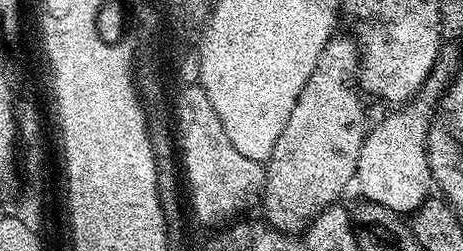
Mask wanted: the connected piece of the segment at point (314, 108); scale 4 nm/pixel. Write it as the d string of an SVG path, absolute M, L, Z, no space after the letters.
M348 34L340 35L319 53L319 61L263 167L264 222L286 235L304 232L320 211L336 204L348 187L350 190L357 174L359 149L367 130L365 111L352 83L359 75L359 48Z

